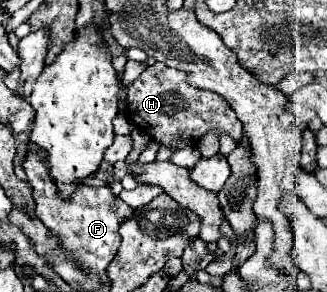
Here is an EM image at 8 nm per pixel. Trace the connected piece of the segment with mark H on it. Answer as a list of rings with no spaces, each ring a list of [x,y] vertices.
[[[162,62],[148,66],[128,88],[128,118],[156,142],[172,148],[184,148],[198,142],[208,130],[228,132],[234,140],[242,136],[242,122],[234,116],[230,104],[216,92],[194,88],[186,80],[186,72],[178,72]]]

